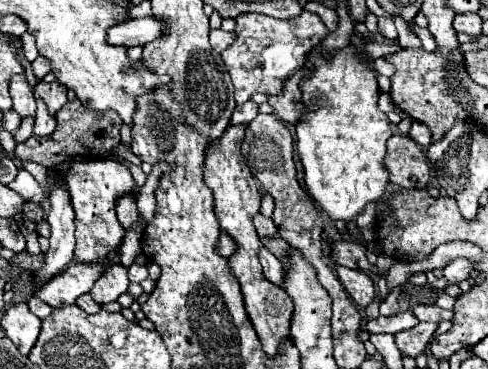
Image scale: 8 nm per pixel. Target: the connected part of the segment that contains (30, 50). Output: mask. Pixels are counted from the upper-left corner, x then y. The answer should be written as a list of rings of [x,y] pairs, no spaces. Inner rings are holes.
[[[25,32],[25,34],[21,36],[21,42],[23,42],[23,54],[25,54],[25,58],[27,58],[29,62],[33,62],[33,60],[39,56],[37,46],[35,46],[35,42],[33,42],[33,36],[31,36],[29,32]]]

